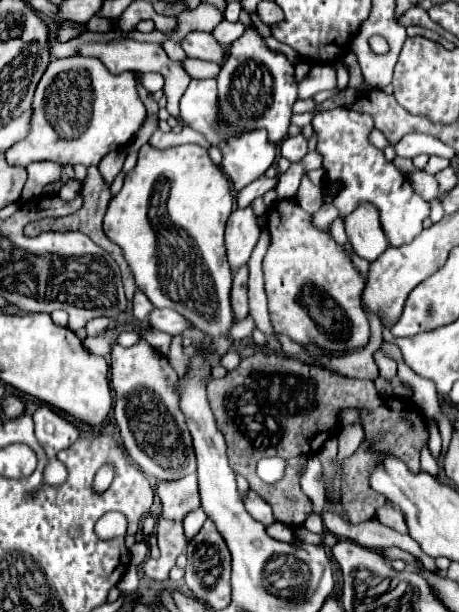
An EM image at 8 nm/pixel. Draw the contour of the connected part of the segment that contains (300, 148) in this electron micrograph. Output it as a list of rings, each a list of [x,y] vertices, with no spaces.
[[[297,135],[297,137],[287,137],[283,143],[281,143],[281,155],[289,161],[301,161],[307,153],[307,141],[303,135]]]

